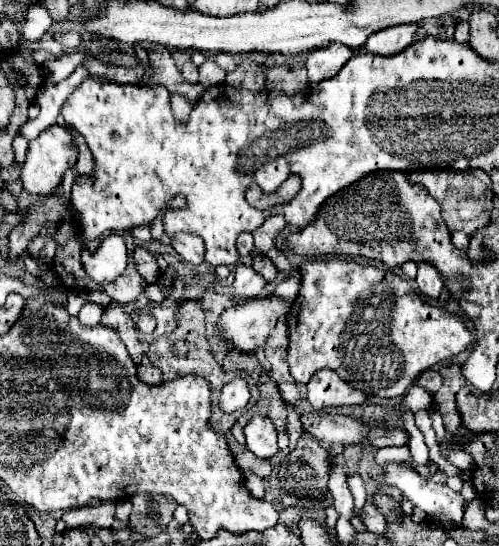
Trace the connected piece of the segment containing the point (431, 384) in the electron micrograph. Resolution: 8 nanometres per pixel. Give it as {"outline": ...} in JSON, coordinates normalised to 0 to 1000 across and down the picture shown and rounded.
{"outline":[[[850,679],[850,683],[842,687],[842,694],[838,694],[838,705],[854,709],[862,720],[870,720],[870,716],[882,712],[886,690],[882,690],[874,679]]]}

